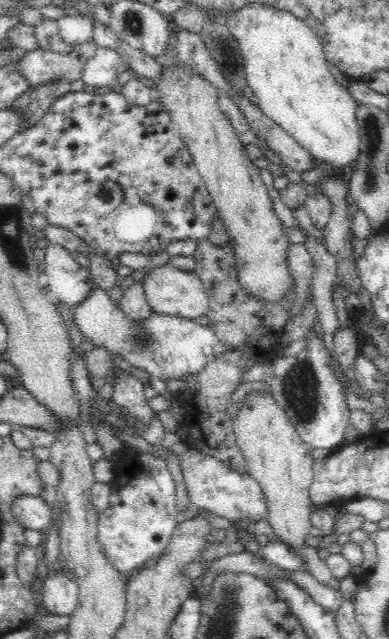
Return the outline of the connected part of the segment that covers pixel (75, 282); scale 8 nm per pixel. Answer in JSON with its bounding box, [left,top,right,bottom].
[45,244,96,305]

